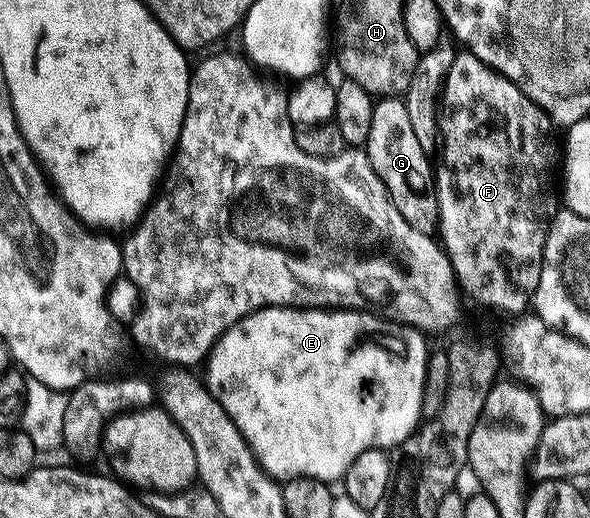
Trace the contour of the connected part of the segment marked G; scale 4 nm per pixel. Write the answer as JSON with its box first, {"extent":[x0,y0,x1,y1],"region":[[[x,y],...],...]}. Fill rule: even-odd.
{"extent":[365,97,440,235],"region":[[[383,97],[376,102],[365,150],[367,160],[383,182],[397,213],[401,213],[401,217],[405,217],[413,229],[431,235],[440,222],[438,194],[436,189],[431,188],[431,159],[413,133],[412,122],[409,121],[408,110],[402,98]]]}

